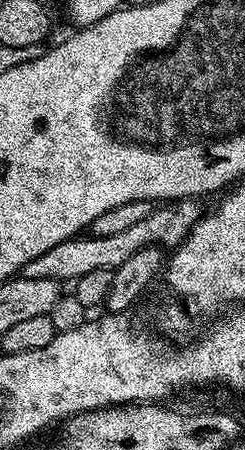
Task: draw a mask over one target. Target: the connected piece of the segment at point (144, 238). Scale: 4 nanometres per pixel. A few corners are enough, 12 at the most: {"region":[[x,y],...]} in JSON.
{"region":[[197,198],[155,206],[129,229],[75,237],[32,257],[24,279],[73,281],[145,247],[185,243]]}

